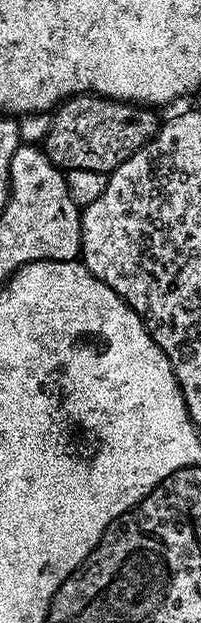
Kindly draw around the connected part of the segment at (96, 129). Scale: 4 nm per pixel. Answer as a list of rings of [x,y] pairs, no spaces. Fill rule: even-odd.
[[[92,94],[70,96],[52,113],[53,121],[45,132],[43,151],[54,166],[70,173],[108,174],[127,162],[135,150],[153,141],[163,123],[162,117],[153,112],[156,111],[152,107],[131,104],[127,100],[108,100]]]

